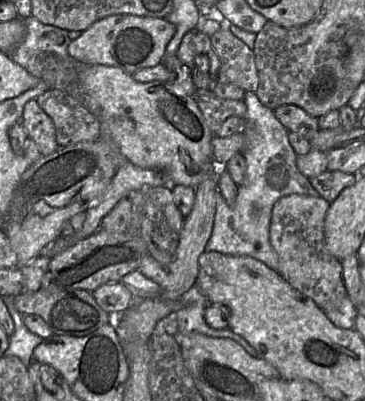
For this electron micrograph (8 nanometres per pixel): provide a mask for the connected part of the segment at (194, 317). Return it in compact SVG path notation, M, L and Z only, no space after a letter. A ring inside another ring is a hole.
M196 283L181 297L186 305L176 312L178 333L201 333L214 338L230 338L236 341L253 358L260 358L256 350L241 336L226 329L214 329L205 322L204 314L208 300L201 293Z

